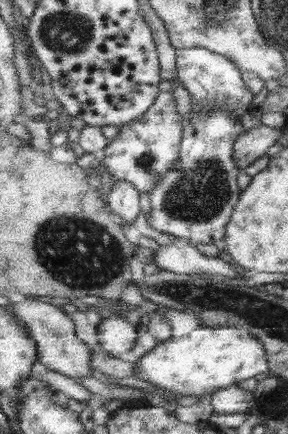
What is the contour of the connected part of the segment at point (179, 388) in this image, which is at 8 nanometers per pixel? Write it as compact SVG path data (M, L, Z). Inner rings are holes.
M170 308L164 309L163 316L167 316L173 326L173 336L160 342L157 348L137 361L135 376L138 378L177 394L203 396L270 372L265 343L251 331L239 327L203 325L198 315Z

